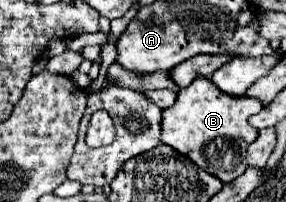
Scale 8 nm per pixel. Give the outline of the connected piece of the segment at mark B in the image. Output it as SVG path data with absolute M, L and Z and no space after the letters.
M195 77L189 87L179 91L177 103L163 111L161 141L187 155L193 163L219 177L223 183L229 183L247 169L247 147L257 137L257 131L247 119L259 113L261 107L259 99L231 97L217 89L207 77Z

